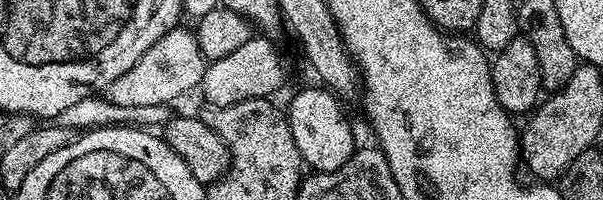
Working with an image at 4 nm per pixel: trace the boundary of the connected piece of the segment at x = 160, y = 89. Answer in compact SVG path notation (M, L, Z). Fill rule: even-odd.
M185 25L174 27L124 77L116 77L112 85L105 89L105 98L120 106L164 106L173 104L173 99L186 95L190 90L197 88L202 81L202 74L206 72L207 59L202 55L198 44L198 36Z

